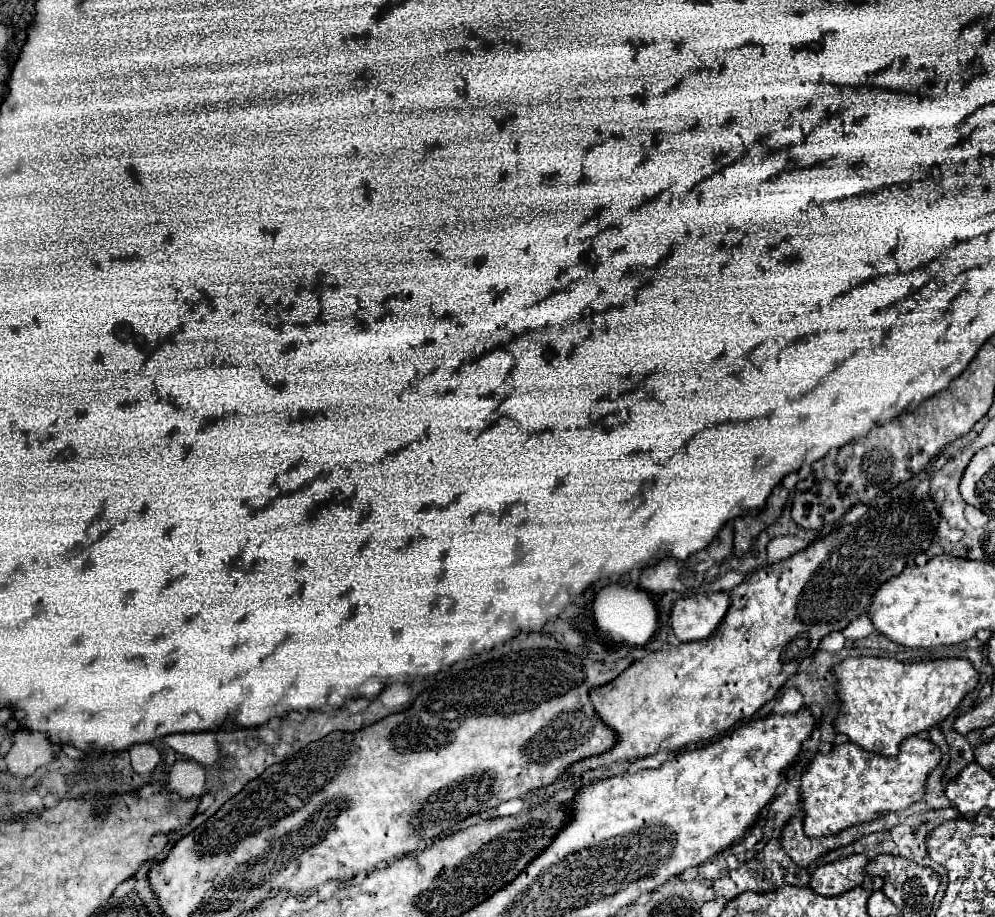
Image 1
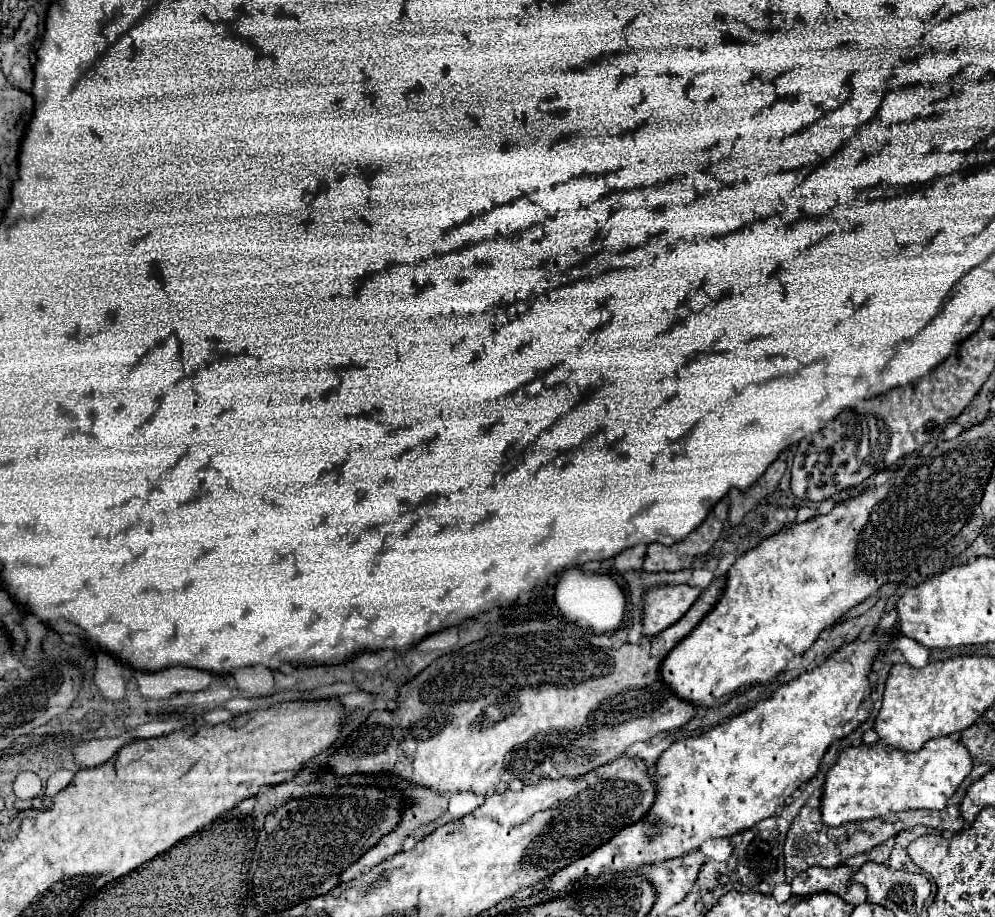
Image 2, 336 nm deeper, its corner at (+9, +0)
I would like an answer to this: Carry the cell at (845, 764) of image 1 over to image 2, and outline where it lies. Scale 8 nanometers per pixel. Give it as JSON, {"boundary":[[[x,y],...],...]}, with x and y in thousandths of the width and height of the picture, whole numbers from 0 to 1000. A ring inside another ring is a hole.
{"boundary":[[[960,805],[934,807],[926,820],[906,820],[891,811],[849,816],[831,842],[825,888],[831,901],[875,894],[916,881],[948,883],[978,838],[974,818]]]}

